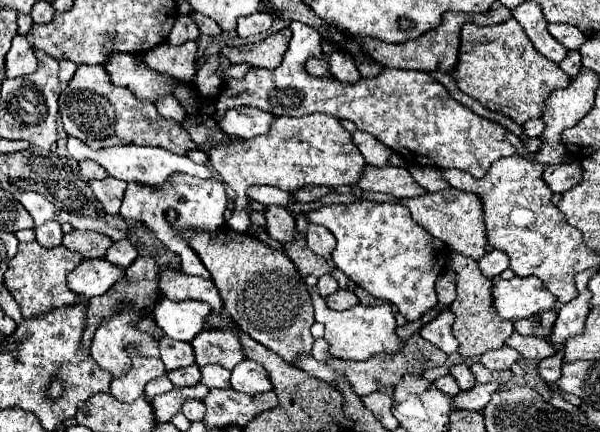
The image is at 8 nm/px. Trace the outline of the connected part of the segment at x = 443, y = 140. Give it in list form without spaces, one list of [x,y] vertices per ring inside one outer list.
[[[293,21],[291,25],[293,39],[289,43],[289,49],[285,53],[283,63],[273,69],[261,69],[261,67],[251,67],[249,73],[241,81],[227,81],[225,93],[219,95],[215,103],[215,113],[212,118],[216,121],[225,112],[237,106],[251,106],[263,109],[275,117],[279,115],[289,115],[289,117],[303,117],[311,113],[325,113],[337,119],[349,119],[357,125],[357,129],[367,131],[375,135],[379,141],[383,141],[387,147],[391,147],[395,153],[399,153],[405,163],[415,163],[415,165],[429,165],[437,169],[447,169],[455,167],[461,171],[471,173],[473,177],[481,179],[493,161],[501,157],[511,157],[515,155],[515,147],[507,141],[507,129],[501,127],[499,123],[493,123],[491,119],[485,119],[477,113],[473,113],[469,107],[461,105],[455,101],[445,85],[441,85],[437,79],[433,79],[429,73],[423,71],[395,71],[395,69],[383,69],[377,77],[361,77],[357,83],[341,83],[335,77],[311,77],[305,71],[305,63],[309,57],[321,57],[321,35],[311,29],[309,25],[303,25],[299,21]]]

